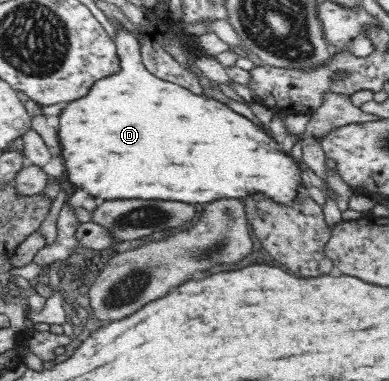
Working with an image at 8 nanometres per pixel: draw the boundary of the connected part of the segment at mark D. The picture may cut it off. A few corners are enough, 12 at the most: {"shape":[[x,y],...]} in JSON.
{"shape":[[121,72],[68,103],[69,180],[95,198],[293,207],[306,166],[251,119]]}

